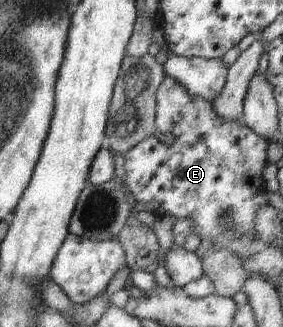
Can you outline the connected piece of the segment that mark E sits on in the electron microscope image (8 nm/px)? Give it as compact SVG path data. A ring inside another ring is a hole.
M164 76L155 92L154 126L157 136L142 138L132 146L124 158L125 188L130 191L135 202L146 204L155 218L172 216L172 218L194 218L191 230L198 240L208 240L211 248L226 248L240 261L250 258L255 252L250 246L242 244L242 236L254 236L254 216L259 208L266 206L264 200L265 186L262 180L262 166L267 162L266 140L254 134L242 120L224 122L218 120L212 112L211 103L204 98L190 96L184 86Z

